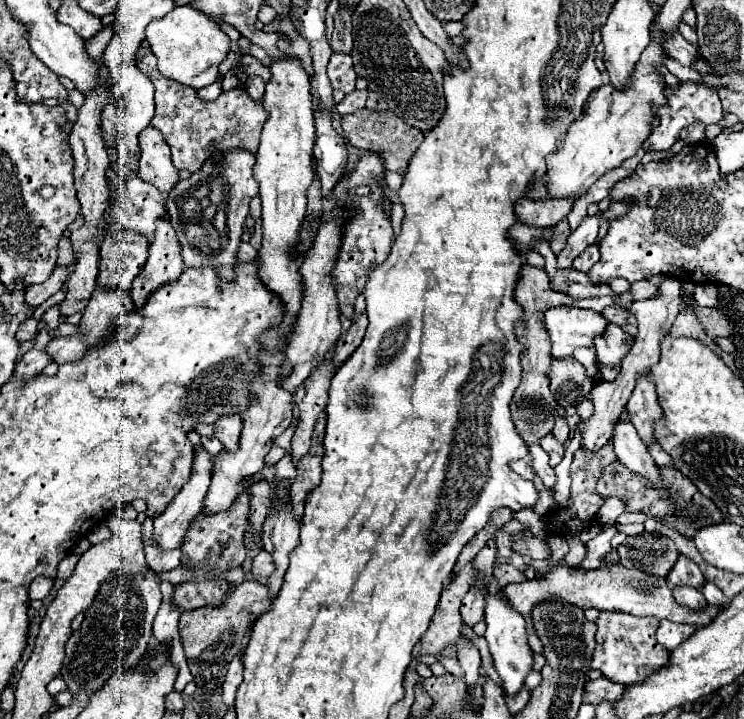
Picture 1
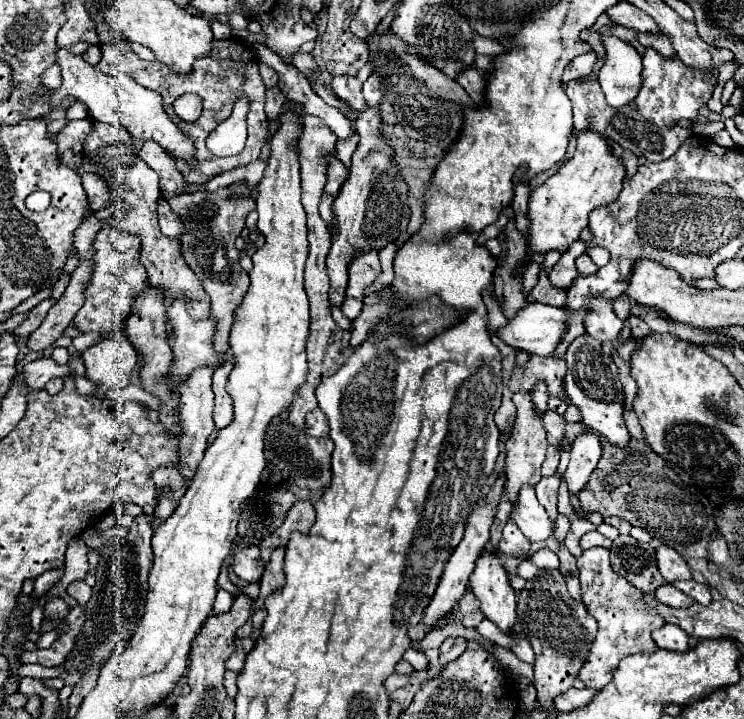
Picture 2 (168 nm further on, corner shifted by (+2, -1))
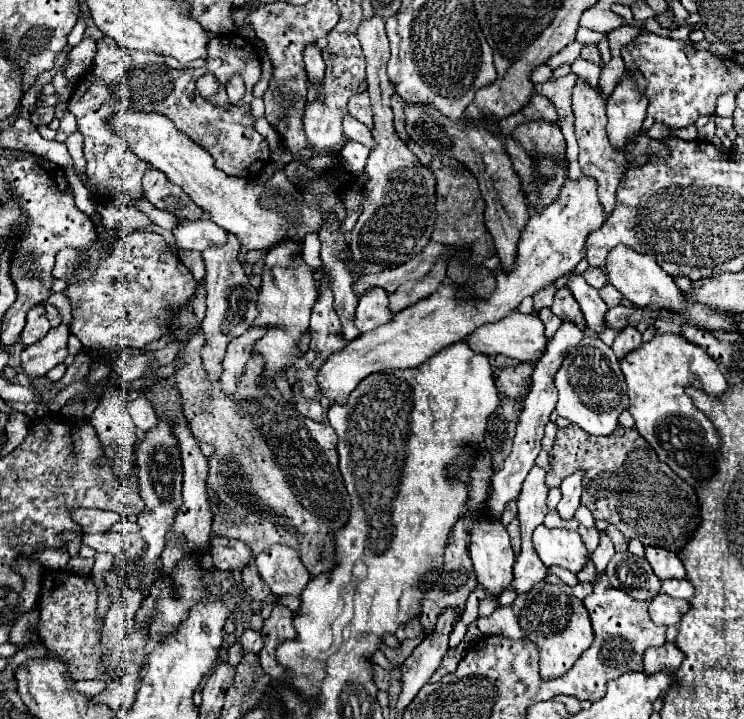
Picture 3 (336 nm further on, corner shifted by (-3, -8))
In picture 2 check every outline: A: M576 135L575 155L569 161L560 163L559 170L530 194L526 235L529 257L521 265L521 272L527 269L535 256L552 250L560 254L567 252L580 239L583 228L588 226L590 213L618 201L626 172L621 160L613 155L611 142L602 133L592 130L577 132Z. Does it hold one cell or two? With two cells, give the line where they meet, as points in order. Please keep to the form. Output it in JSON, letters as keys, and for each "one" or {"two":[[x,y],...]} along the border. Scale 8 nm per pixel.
{"A":"one"}

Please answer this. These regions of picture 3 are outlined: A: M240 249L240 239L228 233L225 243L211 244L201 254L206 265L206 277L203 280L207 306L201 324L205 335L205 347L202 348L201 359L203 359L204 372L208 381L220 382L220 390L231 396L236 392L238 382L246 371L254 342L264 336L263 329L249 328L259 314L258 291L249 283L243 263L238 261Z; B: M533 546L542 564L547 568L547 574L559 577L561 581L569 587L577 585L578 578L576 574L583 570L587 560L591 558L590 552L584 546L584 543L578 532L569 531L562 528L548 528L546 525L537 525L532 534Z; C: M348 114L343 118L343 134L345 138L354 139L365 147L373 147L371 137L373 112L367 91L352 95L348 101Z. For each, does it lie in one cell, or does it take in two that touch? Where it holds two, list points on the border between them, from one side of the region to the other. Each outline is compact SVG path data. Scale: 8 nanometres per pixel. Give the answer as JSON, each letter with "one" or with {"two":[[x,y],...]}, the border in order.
{"A":{"two":[[249,328],[236,336],[226,346],[222,360],[223,368],[218,380]]},"B":{"two":[[547,568],[550,565],[559,565],[568,568],[575,574]]},"C":{"two":[[348,114],[357,118],[370,130]]}}

